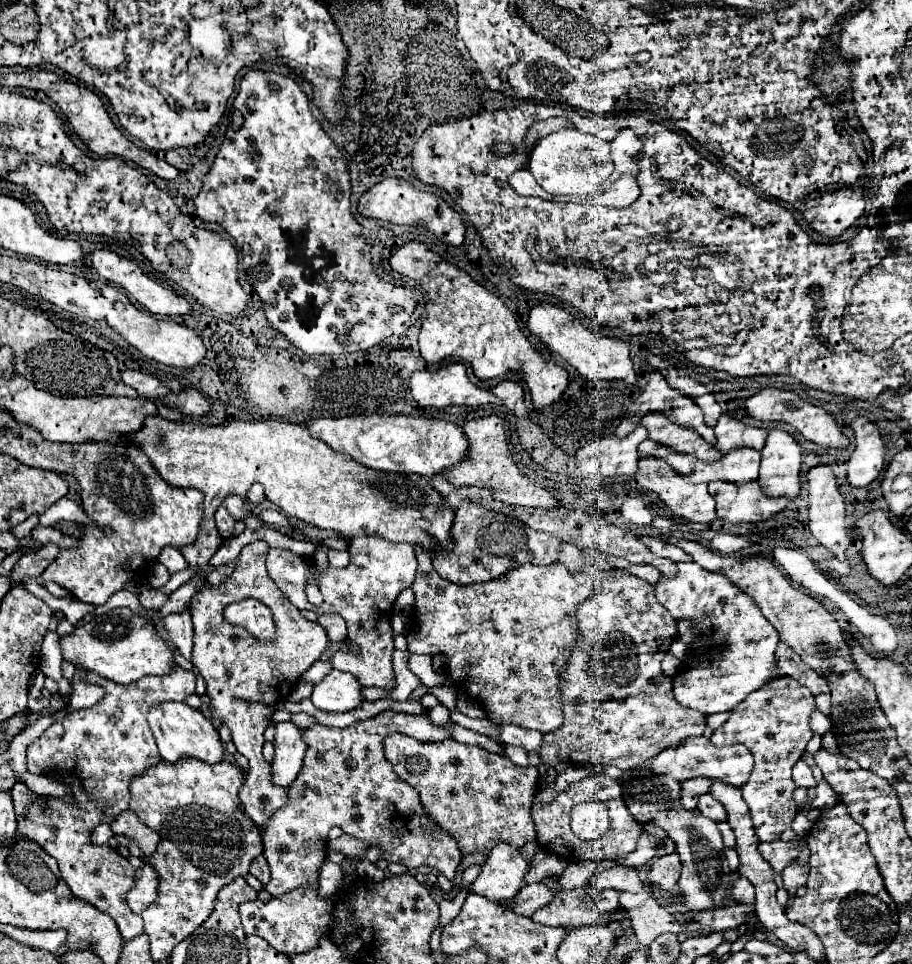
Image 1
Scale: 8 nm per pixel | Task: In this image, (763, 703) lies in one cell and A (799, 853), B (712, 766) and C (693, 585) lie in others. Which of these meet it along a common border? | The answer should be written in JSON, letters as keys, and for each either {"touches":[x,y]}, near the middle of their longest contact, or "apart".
{"A":{"touches":[769,840]},"B":{"touches":[737,743]},"C":{"touches":[748,694]}}

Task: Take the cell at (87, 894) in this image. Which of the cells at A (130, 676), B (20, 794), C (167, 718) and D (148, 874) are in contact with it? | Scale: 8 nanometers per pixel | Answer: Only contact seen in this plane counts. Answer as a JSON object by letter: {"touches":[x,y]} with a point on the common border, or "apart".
{"A":{"touches":[133,681]},"B":{"touches":[27,809]},"C":{"touches":[149,725]},"D":{"touches":[128,892]}}

